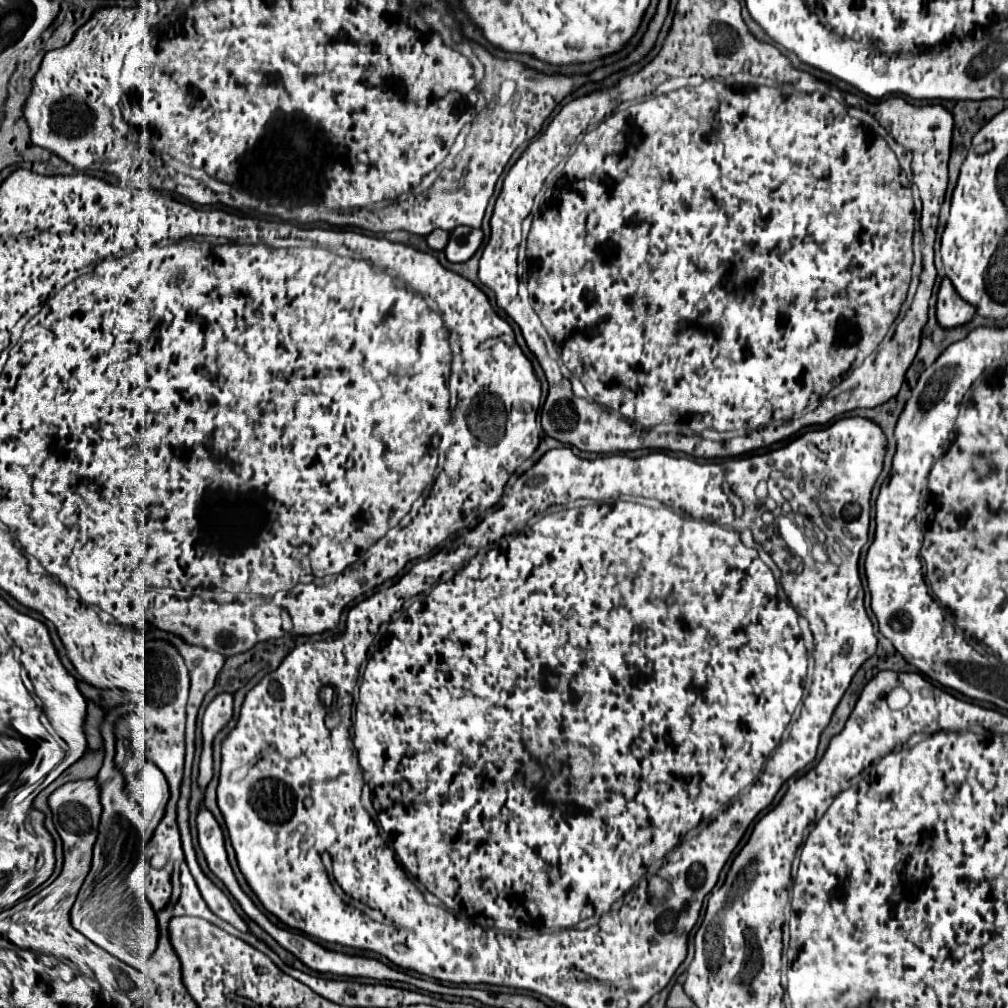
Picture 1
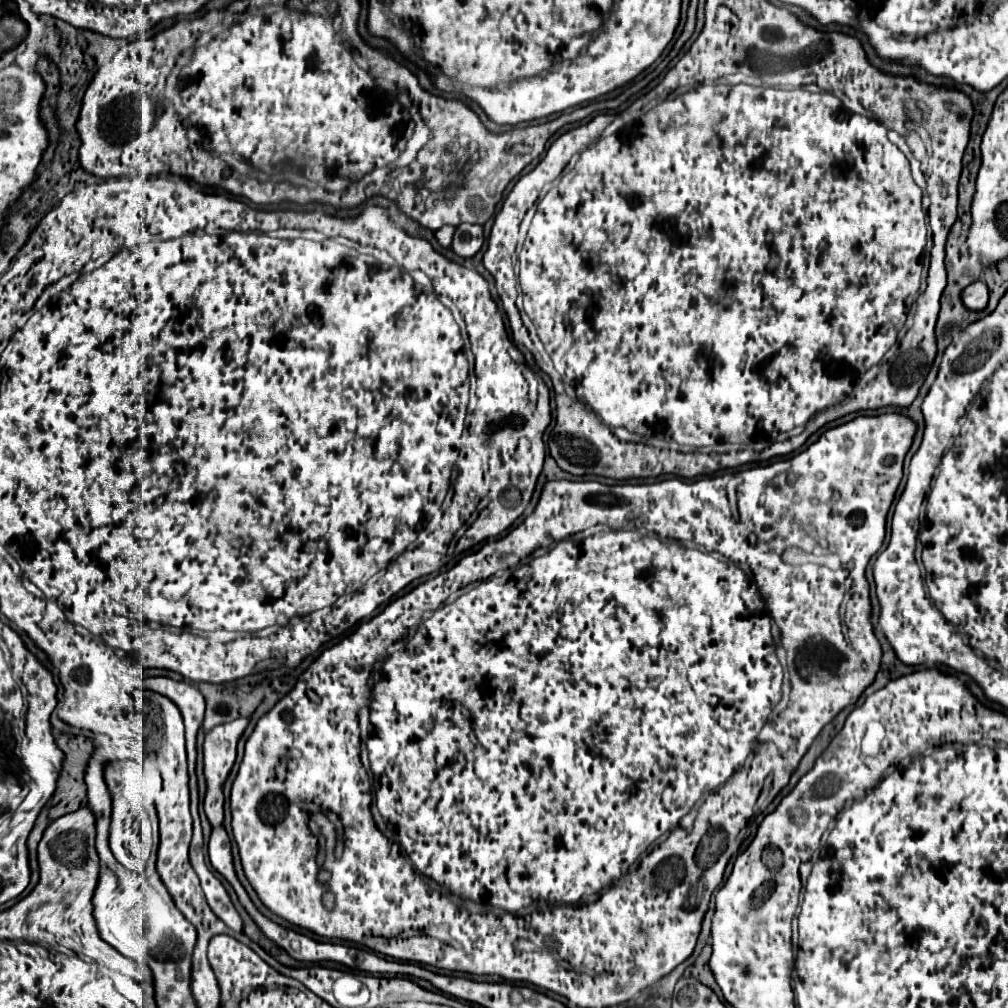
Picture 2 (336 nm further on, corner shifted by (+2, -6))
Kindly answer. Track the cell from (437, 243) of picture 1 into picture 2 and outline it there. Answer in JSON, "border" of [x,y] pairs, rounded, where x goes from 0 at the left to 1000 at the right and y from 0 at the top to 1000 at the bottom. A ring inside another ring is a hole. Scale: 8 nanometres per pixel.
{"border":[[[439,224],[439,226],[436,226],[434,230],[432,230],[432,236],[434,236],[434,240],[438,242],[438,244],[447,244],[447,238],[449,238],[449,230],[451,230],[451,226],[449,224]]]}

